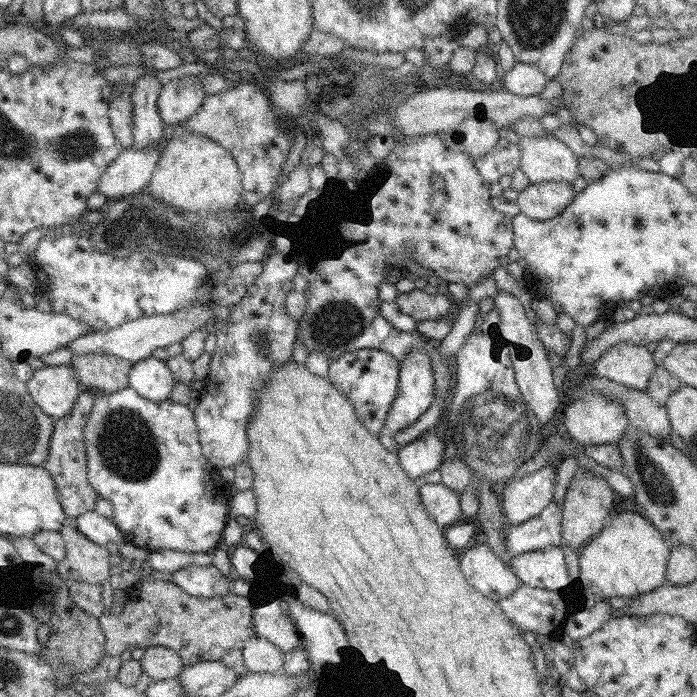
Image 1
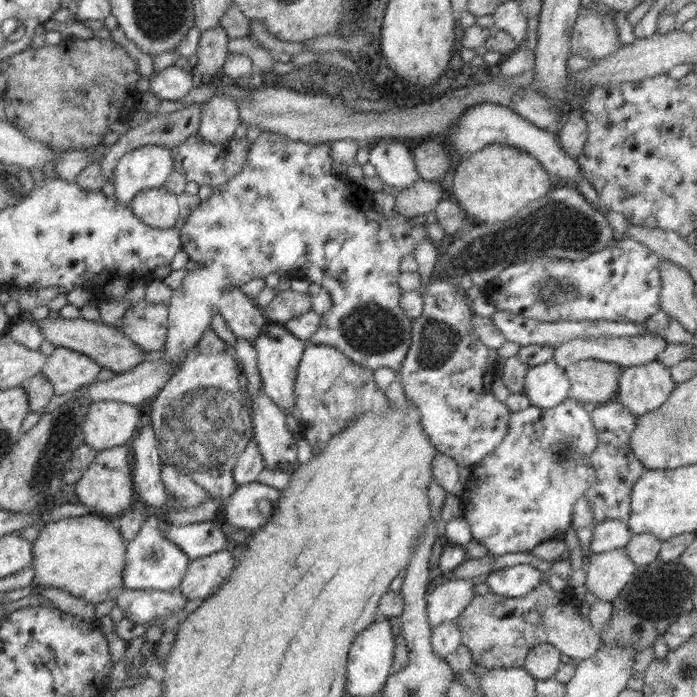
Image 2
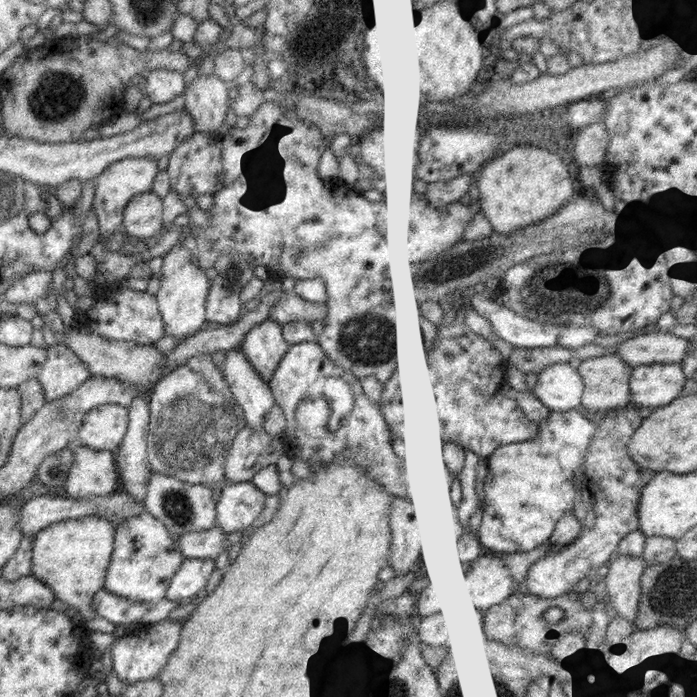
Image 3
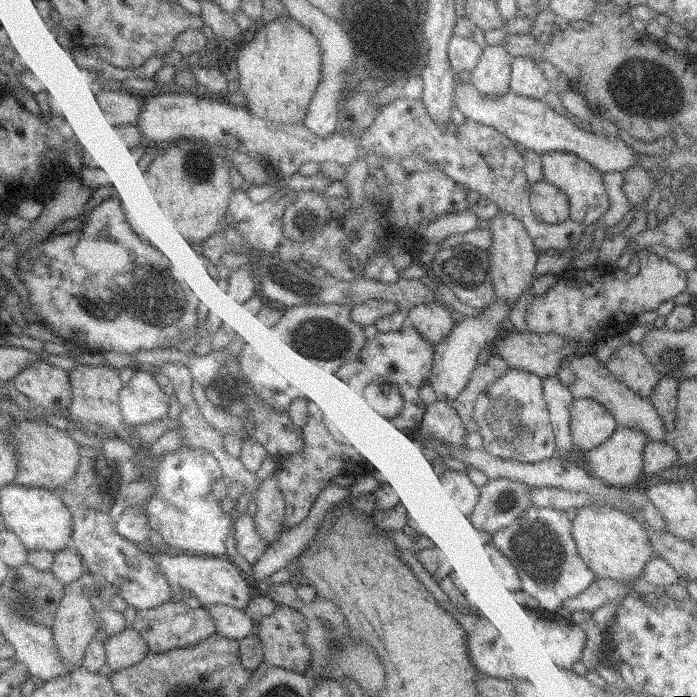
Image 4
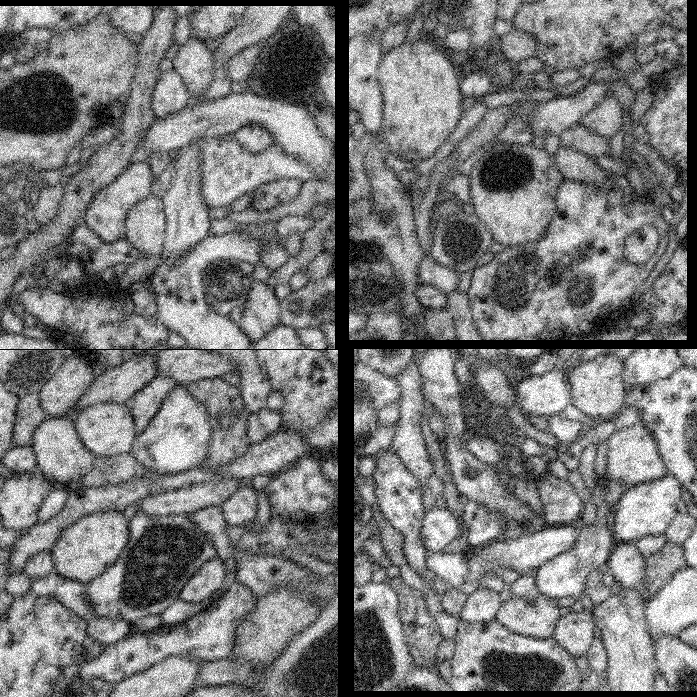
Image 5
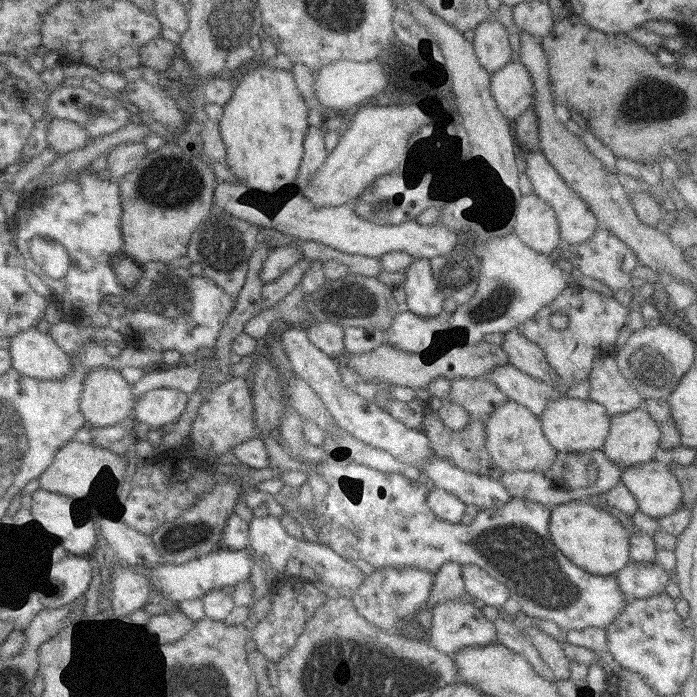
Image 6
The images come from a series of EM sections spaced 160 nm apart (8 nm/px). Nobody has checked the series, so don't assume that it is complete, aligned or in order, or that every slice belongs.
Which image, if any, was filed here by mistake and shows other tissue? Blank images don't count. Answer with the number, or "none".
none

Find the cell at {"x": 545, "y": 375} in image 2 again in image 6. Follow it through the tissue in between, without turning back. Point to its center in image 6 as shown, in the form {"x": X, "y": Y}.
{"x": 162, "y": 406}

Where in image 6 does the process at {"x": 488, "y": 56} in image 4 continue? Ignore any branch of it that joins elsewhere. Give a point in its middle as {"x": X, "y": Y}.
{"x": 491, "y": 42}

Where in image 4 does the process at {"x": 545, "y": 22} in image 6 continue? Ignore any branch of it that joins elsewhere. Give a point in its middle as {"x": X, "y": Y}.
{"x": 575, "y": 5}

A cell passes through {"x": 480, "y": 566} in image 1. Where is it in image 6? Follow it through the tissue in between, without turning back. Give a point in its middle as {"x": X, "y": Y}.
{"x": 477, "y": 584}

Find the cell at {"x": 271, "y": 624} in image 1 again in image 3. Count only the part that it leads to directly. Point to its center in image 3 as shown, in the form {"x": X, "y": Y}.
{"x": 489, "y": 582}

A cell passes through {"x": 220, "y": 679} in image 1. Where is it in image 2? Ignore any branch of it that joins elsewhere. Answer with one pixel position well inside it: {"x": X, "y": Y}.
{"x": 512, "y": 688}

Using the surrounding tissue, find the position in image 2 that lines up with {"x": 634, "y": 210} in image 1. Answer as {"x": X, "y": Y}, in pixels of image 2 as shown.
{"x": 62, "y": 210}

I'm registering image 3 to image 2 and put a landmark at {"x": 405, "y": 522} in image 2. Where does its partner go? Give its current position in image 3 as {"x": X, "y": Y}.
{"x": 389, "y": 524}

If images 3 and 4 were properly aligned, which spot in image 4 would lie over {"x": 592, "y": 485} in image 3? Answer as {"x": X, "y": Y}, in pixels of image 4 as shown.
{"x": 110, "y": 494}

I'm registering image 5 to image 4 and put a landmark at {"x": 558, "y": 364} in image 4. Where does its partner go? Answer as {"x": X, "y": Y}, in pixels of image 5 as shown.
{"x": 138, "y": 374}

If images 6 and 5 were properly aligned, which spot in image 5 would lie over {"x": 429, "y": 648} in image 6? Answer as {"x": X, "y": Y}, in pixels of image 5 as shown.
{"x": 256, "y": 649}

